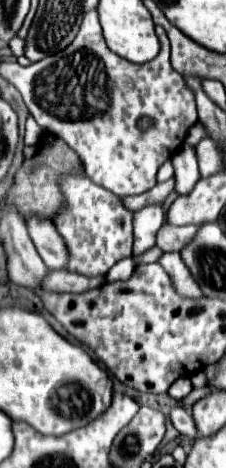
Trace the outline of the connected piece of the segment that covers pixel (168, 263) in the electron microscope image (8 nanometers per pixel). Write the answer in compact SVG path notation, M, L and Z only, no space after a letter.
M178 252L162 254L158 264L162 264L162 268L170 276L170 280L172 280L174 288L180 292L180 296L186 296L186 298L200 298L202 296L198 284L190 276L190 270L184 266L184 262L182 262Z

